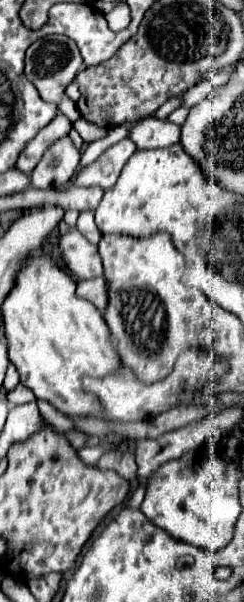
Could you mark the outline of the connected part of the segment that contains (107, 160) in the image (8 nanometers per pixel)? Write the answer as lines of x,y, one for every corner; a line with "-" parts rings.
122,139
110,149
106,149
90,167
84,167
76,173
74,185
78,187
88,187
88,185
100,185
102,189
114,187
122,167
126,161
132,157
136,151
134,143
130,139

